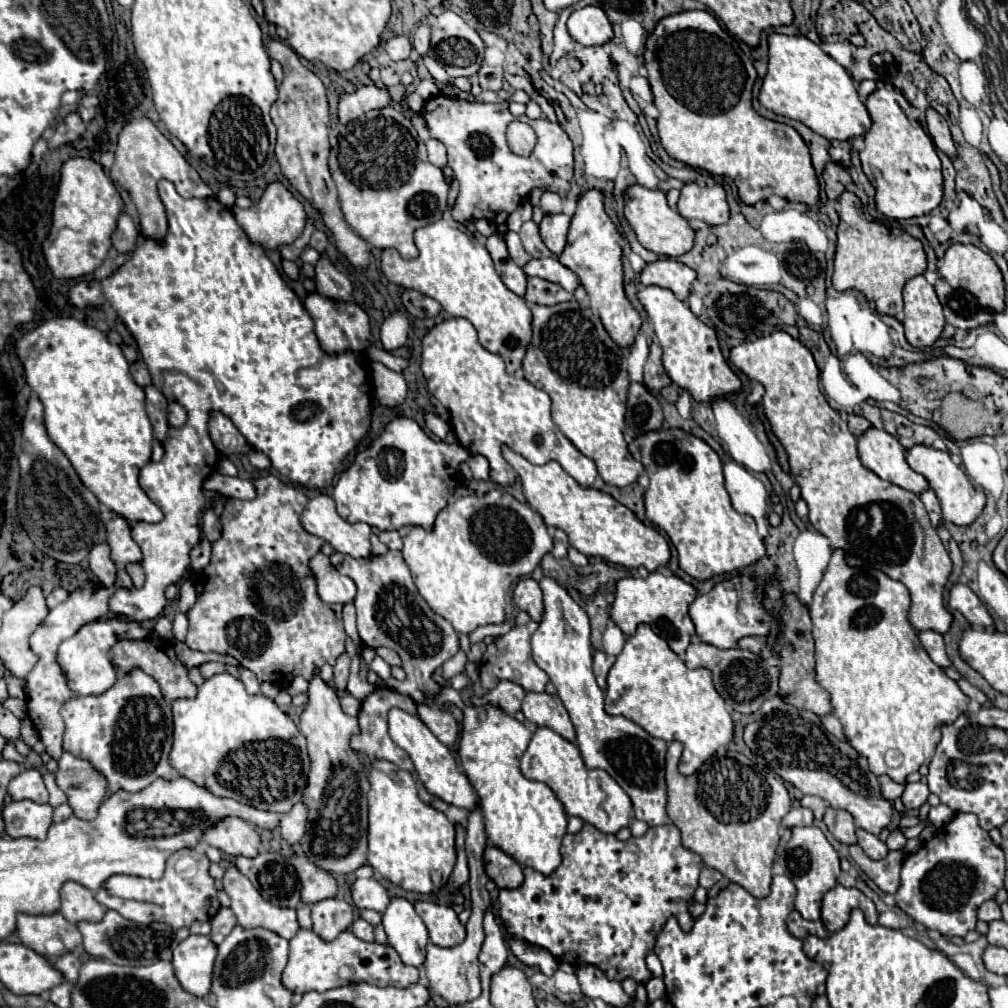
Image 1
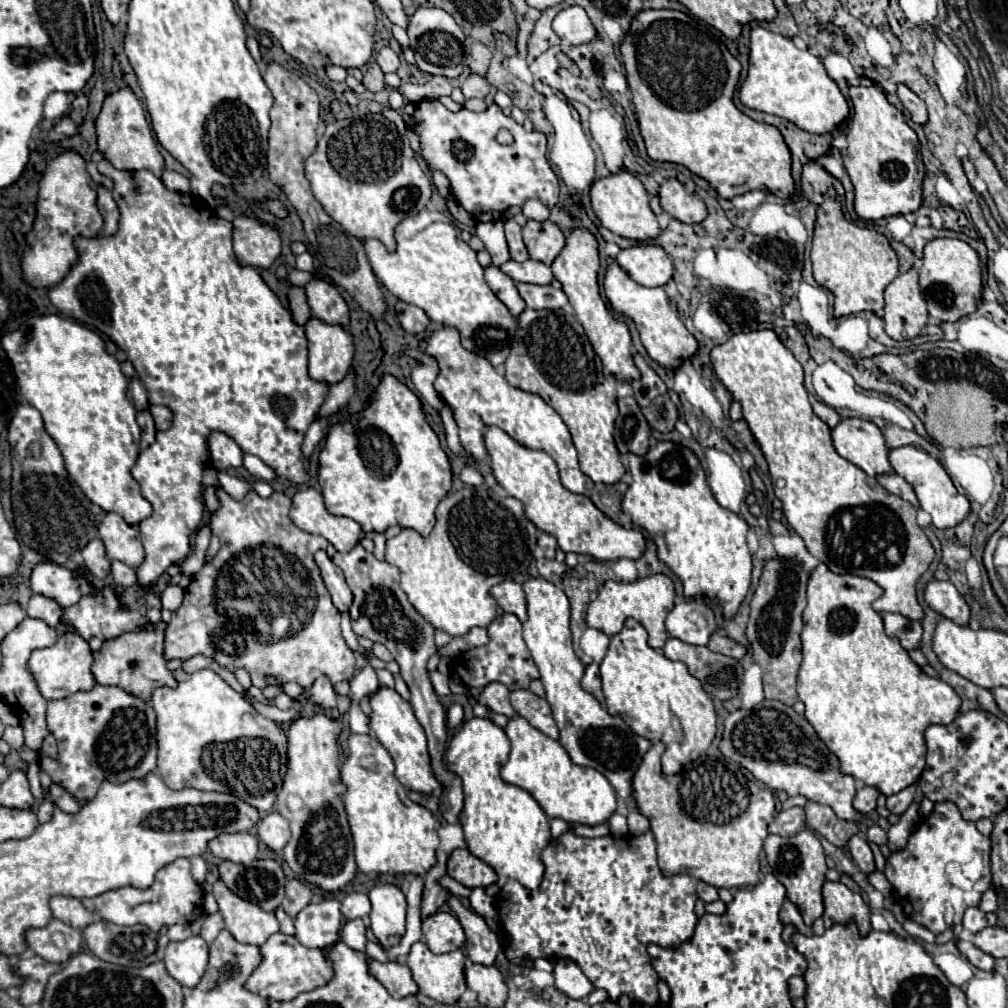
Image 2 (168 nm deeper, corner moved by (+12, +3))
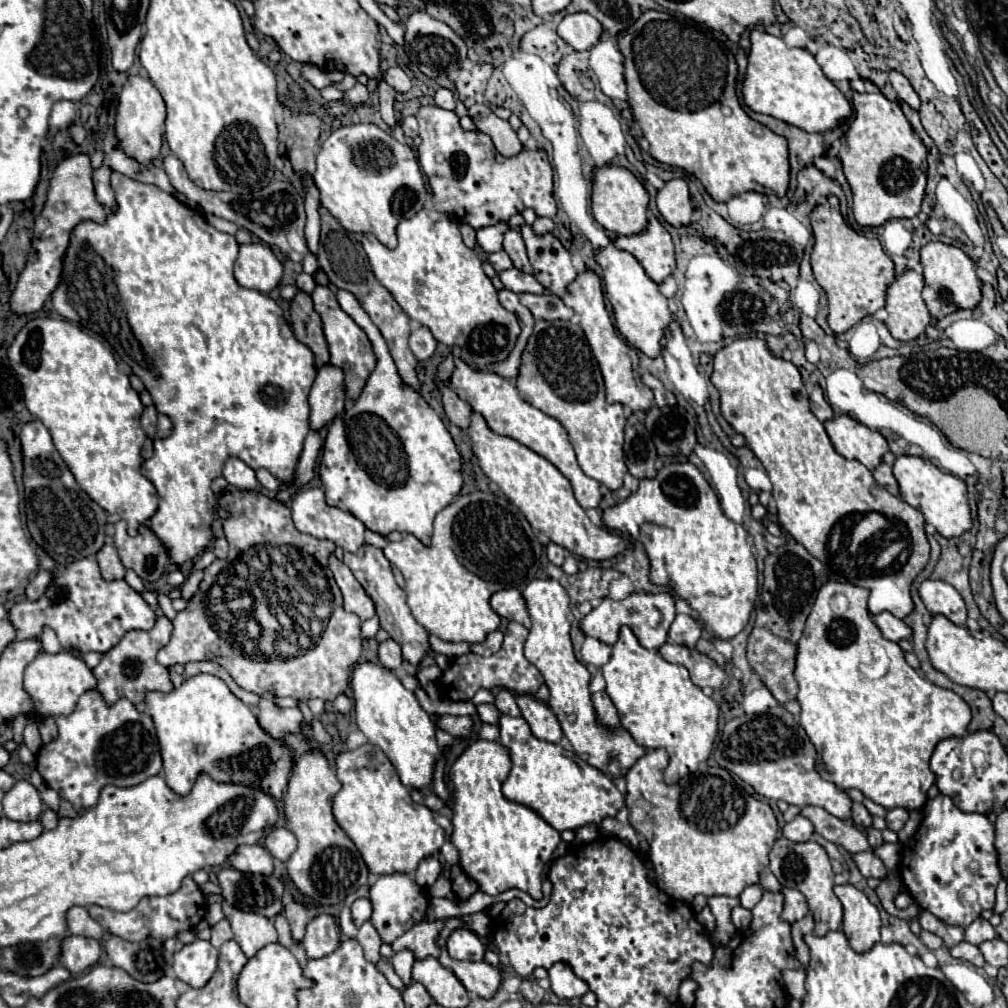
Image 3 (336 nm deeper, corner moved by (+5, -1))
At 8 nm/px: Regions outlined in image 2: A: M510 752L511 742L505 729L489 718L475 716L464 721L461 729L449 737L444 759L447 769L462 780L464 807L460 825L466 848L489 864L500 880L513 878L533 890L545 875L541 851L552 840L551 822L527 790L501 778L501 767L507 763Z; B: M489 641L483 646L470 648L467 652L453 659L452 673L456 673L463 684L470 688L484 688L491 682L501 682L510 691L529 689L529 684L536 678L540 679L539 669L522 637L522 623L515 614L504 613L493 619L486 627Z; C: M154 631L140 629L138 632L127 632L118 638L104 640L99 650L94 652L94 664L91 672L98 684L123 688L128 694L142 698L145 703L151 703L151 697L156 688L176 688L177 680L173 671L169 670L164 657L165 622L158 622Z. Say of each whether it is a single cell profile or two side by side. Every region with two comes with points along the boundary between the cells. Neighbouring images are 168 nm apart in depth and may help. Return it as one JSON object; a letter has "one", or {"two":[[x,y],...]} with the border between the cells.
{"A":"one","B":"one","C":"one"}

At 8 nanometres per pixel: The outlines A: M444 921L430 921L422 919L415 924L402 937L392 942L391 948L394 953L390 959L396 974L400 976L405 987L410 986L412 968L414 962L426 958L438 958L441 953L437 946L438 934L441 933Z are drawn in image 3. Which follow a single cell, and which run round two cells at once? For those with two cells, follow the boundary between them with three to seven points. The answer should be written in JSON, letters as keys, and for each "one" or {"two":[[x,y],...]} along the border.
{"A":{"two":[[394,954],[397,951],[407,949],[415,960]]}}

